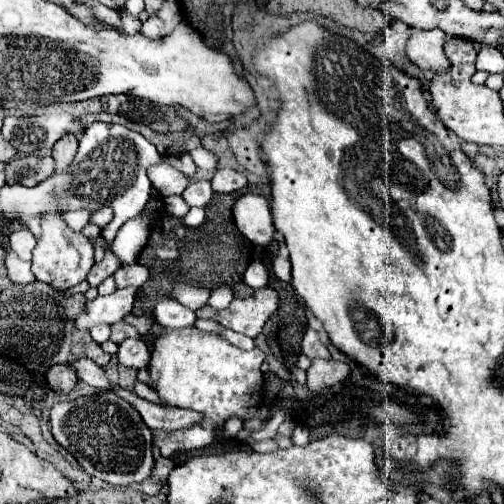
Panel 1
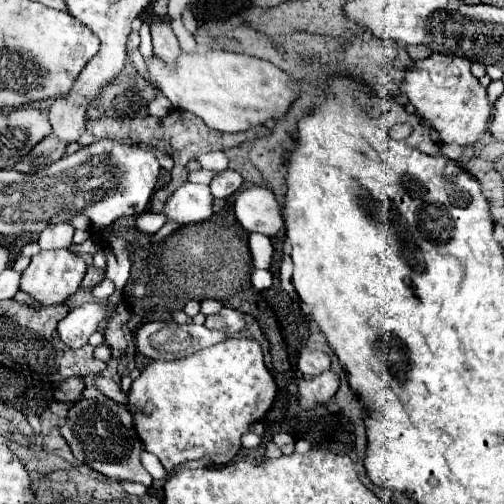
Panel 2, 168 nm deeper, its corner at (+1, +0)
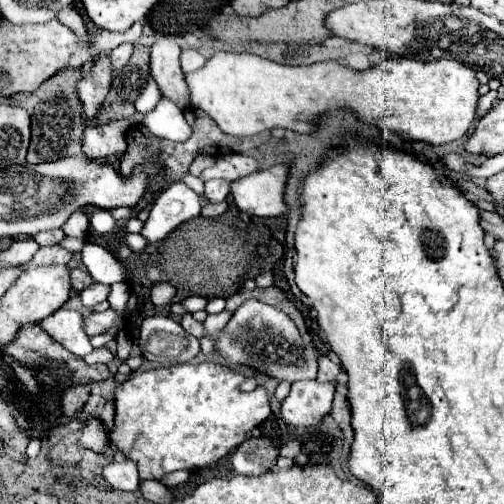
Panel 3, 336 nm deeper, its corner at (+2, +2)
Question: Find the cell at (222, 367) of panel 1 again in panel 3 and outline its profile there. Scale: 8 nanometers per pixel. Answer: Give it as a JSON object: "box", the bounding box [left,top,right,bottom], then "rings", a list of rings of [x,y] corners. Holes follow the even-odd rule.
{"box":[111,361,271,479],"rings":[[[213,361],[137,371],[115,389],[115,427],[111,431],[111,443],[137,463],[139,479],[161,479],[165,473],[177,469],[209,467],[239,447],[247,431],[263,423],[271,413],[267,389],[257,387],[251,393],[243,393],[241,383],[245,379],[243,373]]]}

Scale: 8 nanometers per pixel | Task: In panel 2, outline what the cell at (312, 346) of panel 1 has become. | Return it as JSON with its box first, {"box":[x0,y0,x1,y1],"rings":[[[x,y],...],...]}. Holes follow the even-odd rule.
{"box":[298,347,330,375],"rings":[[[304,347],[298,359],[298,371],[304,375],[320,375],[322,371],[330,369],[330,357],[322,351],[310,351]]]}

